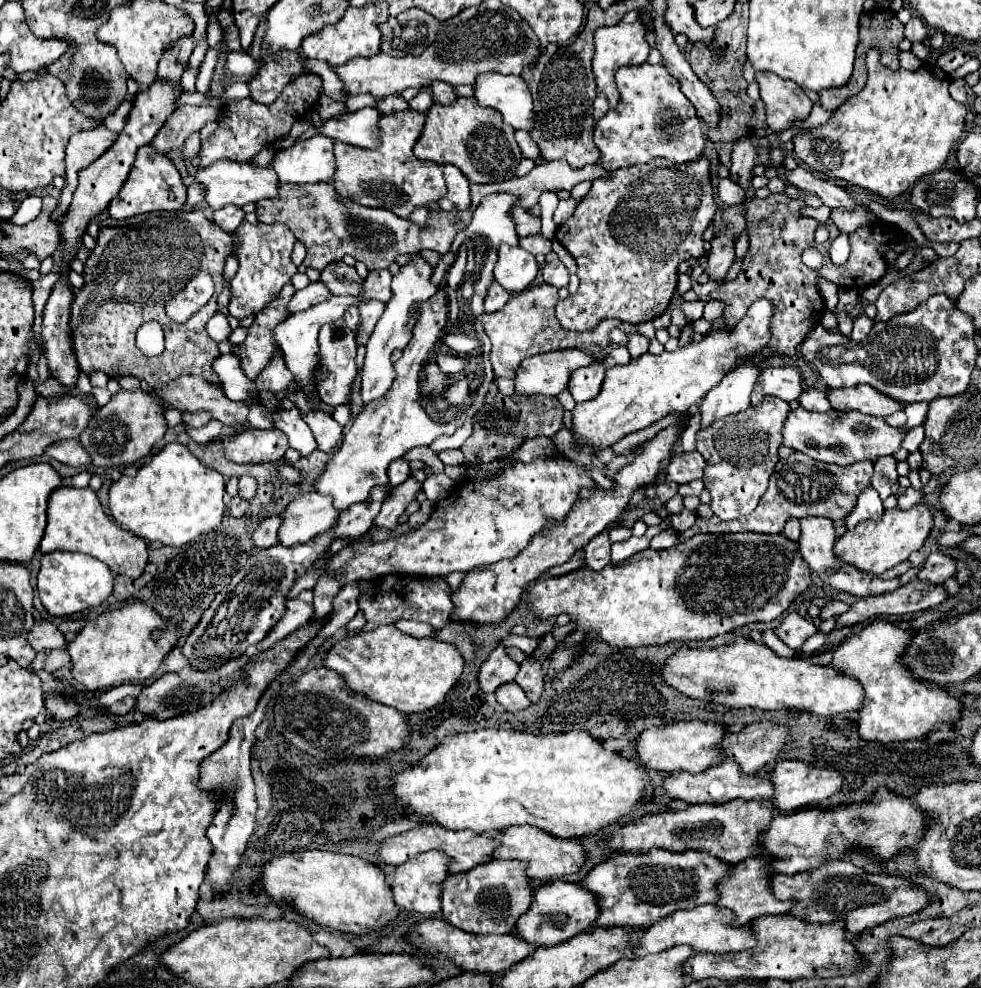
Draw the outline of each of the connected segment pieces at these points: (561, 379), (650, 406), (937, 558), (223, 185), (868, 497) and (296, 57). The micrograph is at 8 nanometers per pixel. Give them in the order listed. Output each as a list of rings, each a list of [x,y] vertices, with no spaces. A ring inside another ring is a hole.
[[[579,349],[555,351],[533,355],[521,361],[515,377],[515,393],[517,395],[547,395],[555,397],[557,393],[567,389],[569,375],[579,369],[591,365],[591,357]]]
[[[755,301],[743,321],[733,331],[721,329],[703,337],[701,343],[689,343],[679,347],[673,353],[651,355],[645,353],[639,359],[631,359],[627,365],[611,367],[605,375],[601,393],[587,401],[577,403],[573,409],[573,425],[575,425],[575,445],[591,445],[595,451],[605,449],[611,443],[617,443],[625,435],[645,429],[655,421],[663,419],[669,413],[695,413],[701,399],[715,387],[719,381],[735,367],[737,361],[745,359],[749,353],[761,353],[765,343],[771,337],[769,321],[771,321],[773,305],[769,301]]]
[[[935,551],[935,553],[931,553],[925,559],[921,571],[917,573],[917,579],[919,581],[929,581],[929,583],[941,585],[945,579],[949,579],[949,577],[955,575],[955,565],[957,563],[951,557],[943,555],[941,551]]]
[[[215,161],[209,167],[201,167],[195,173],[195,181],[203,187],[205,201],[211,209],[221,209],[227,203],[243,207],[245,203],[257,203],[267,197],[275,197],[279,179],[275,179],[275,171],[271,167],[255,167],[251,163],[235,163],[235,161]]]
[[[867,487],[859,499],[857,505],[853,507],[853,511],[849,513],[849,517],[845,517],[845,527],[853,529],[859,521],[863,519],[871,519],[871,517],[881,517],[883,515],[883,503],[879,493],[875,493],[875,489]]]
[[[281,49],[277,55],[265,55],[263,67],[249,81],[251,99],[257,103],[273,103],[281,95],[283,87],[291,85],[293,77],[307,73],[303,61],[305,57],[299,49],[297,51]]]

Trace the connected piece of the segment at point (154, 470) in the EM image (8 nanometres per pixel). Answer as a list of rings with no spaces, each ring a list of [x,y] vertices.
[[[181,443],[165,445],[143,465],[135,477],[121,475],[109,487],[109,509],[115,521],[145,541],[181,547],[195,537],[219,527],[225,503],[225,479],[211,467],[205,467]]]

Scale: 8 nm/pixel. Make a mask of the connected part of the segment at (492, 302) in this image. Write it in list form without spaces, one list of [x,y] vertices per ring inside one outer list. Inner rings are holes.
[[[493,281],[491,287],[489,287],[489,291],[487,291],[487,297],[485,297],[485,311],[487,313],[499,311],[509,301],[509,297],[511,295],[497,281]]]

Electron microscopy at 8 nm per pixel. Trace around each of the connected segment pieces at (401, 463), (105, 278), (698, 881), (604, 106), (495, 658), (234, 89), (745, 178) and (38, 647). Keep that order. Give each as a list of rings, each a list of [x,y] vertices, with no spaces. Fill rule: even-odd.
[[[399,459],[399,461],[395,461],[395,465],[391,465],[391,469],[387,473],[389,473],[389,485],[395,487],[395,485],[401,485],[411,475],[411,469],[405,459]]]
[[[201,211],[155,215],[137,225],[125,227],[101,227],[97,245],[85,265],[85,287],[75,291],[71,307],[73,347],[79,369],[87,375],[93,371],[103,371],[107,375],[133,375],[147,381],[149,389],[161,389],[181,375],[203,375],[207,381],[217,383],[211,365],[219,355],[219,349],[207,335],[205,323],[217,311],[227,249],[231,249],[231,235],[207,221]],[[199,271],[211,273],[215,295],[185,325],[167,321],[165,303]],[[151,319],[159,321],[163,327],[169,325],[169,343],[165,343],[165,351],[153,359],[145,357],[135,347],[137,329]]]
[[[651,849],[637,855],[615,853],[593,867],[581,885],[599,895],[601,915],[595,923],[597,927],[649,927],[679,909],[717,903],[719,891],[715,885],[727,873],[731,873],[731,865],[705,851],[671,853],[667,849]]]
[[[599,93],[595,103],[593,103],[593,117],[595,117],[595,121],[599,121],[607,113],[607,109],[609,109],[609,101],[607,101],[607,97],[603,93]]]
[[[499,641],[497,647],[487,657],[487,661],[483,661],[479,667],[479,677],[477,677],[479,689],[483,693],[493,693],[499,685],[513,681],[517,671],[519,671],[519,665],[507,657],[505,647]]]
[[[233,83],[231,89],[227,87],[225,93],[221,95],[221,105],[229,105],[233,99],[245,99],[249,97],[249,89],[247,89],[247,83]]]
[[[749,139],[735,141],[731,157],[733,157],[733,165],[729,169],[729,173],[731,173],[729,179],[735,181],[745,191],[749,191],[751,189],[751,177],[753,177],[753,165],[755,165],[755,157],[757,157],[753,143]]]
[[[39,621],[35,623],[35,629],[31,631],[31,647],[35,651],[45,651],[45,649],[61,649],[67,647],[65,635],[49,621]]]

